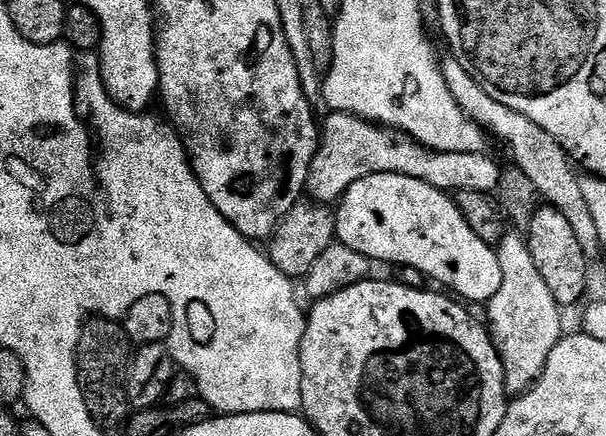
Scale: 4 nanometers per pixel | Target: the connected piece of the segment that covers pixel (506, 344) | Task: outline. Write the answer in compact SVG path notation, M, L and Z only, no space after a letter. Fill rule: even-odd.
M530 256L523 258L523 278L500 277L497 296L489 299L486 321L489 323L491 341L503 362L503 375L507 393L518 396L528 390L541 376L549 360L549 352L563 337L565 327L559 301L549 292L549 284L541 280L541 272Z

